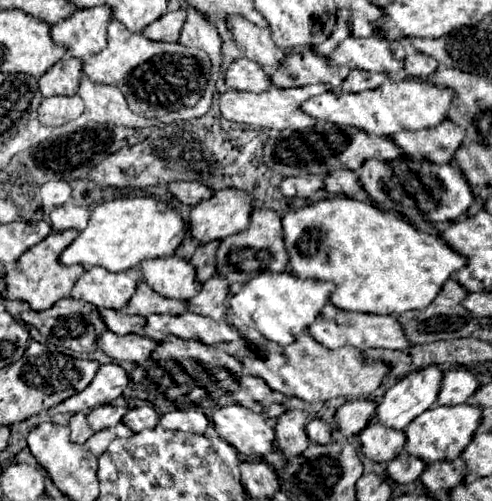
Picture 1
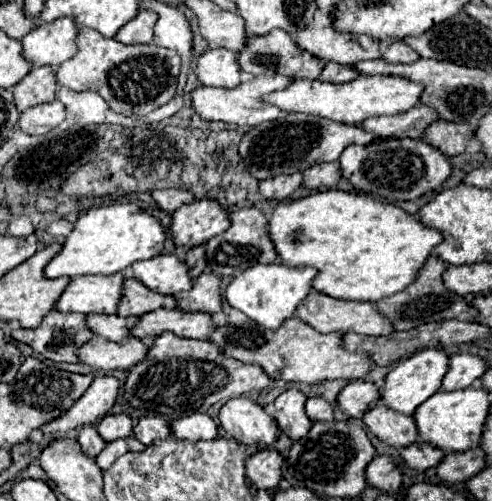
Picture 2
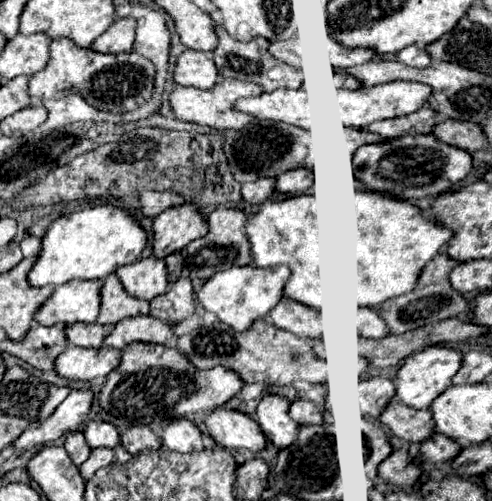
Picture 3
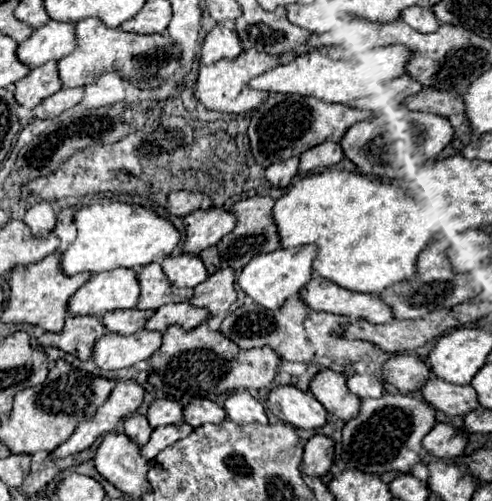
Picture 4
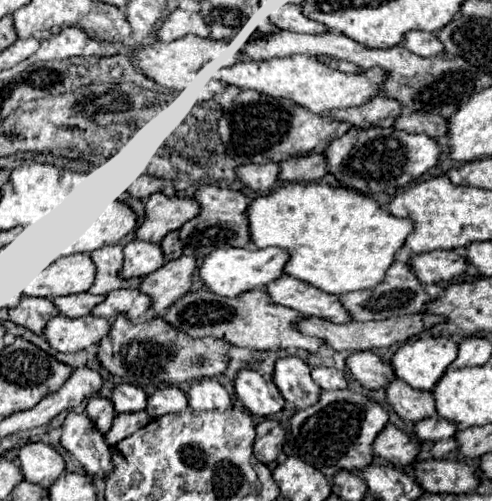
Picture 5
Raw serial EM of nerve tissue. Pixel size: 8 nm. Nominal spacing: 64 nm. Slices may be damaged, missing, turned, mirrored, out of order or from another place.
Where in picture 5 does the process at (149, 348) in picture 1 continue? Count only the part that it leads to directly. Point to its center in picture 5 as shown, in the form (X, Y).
(65, 335)

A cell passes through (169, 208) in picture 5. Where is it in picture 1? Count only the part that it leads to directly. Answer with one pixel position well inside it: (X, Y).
(228, 212)

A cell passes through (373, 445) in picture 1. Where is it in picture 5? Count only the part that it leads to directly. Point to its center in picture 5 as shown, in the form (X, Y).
(412, 405)

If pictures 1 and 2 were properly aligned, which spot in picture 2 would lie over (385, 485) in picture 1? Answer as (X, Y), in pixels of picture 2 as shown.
(391, 472)

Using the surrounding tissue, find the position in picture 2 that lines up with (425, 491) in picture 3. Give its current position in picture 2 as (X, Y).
(417, 495)

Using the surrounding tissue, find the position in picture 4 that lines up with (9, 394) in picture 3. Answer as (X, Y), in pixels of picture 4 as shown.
(59, 387)

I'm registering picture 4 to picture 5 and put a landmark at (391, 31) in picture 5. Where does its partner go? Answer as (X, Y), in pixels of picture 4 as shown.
(390, 11)

